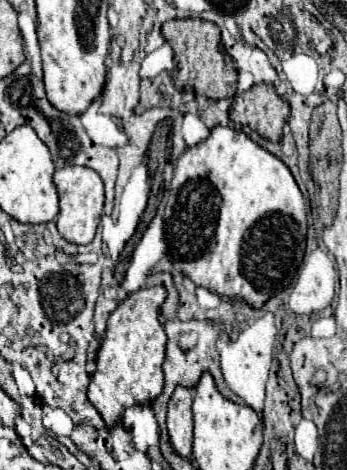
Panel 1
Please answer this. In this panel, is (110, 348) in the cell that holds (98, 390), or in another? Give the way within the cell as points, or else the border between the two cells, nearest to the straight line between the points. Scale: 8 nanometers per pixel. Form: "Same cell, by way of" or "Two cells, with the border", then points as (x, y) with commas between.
Same cell, by way of (103, 400), (121, 359)

